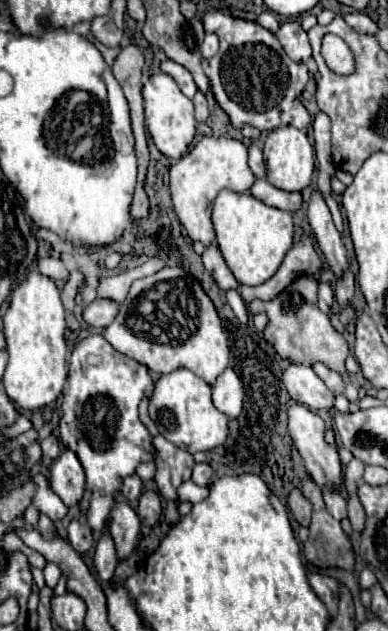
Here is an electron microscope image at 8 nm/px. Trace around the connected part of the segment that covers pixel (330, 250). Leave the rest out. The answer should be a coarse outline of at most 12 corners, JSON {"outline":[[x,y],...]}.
{"outline":[[312,191],[308,221],[314,237],[340,277],[348,253],[320,191]]}

